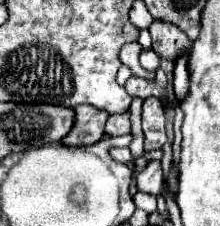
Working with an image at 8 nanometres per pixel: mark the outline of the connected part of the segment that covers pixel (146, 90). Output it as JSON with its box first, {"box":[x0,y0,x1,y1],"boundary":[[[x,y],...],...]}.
{"box":[126,70,166,100],"boundary":[[[162,70],[155,72],[154,82],[150,80],[144,80],[144,78],[138,78],[138,76],[132,76],[128,82],[126,82],[126,90],[132,94],[132,96],[140,96],[142,100],[148,98],[148,96],[156,96],[160,98],[162,92],[166,92],[166,74]]]}

